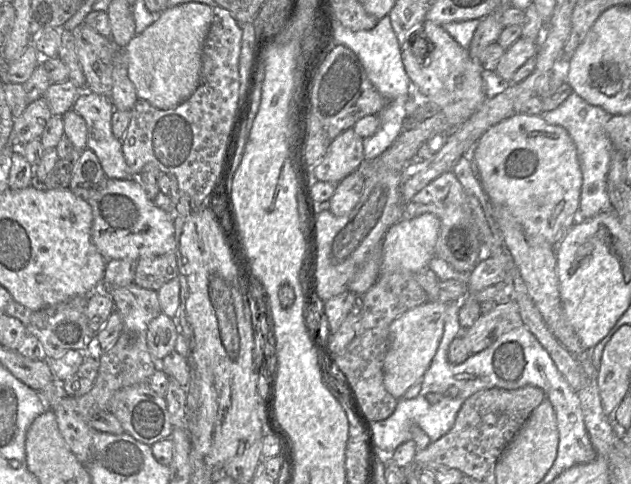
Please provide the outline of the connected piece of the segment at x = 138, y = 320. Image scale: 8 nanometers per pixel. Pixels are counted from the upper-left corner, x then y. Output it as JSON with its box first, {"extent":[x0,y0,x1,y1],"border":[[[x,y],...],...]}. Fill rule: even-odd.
{"extent":[49,280,162,464],"border":[[[103,280],[99,288],[112,298],[114,310],[122,318],[121,333],[114,346],[101,356],[97,379],[92,389],[79,397],[68,395],[59,404],[49,408],[56,416],[62,437],[82,464],[87,464],[92,458],[93,433],[96,430],[89,424],[91,417],[97,412],[109,410],[109,402],[118,390],[139,383],[149,383],[159,368],[147,345],[148,325],[162,312],[157,291],[139,287],[134,282],[121,287],[103,285]]]}

